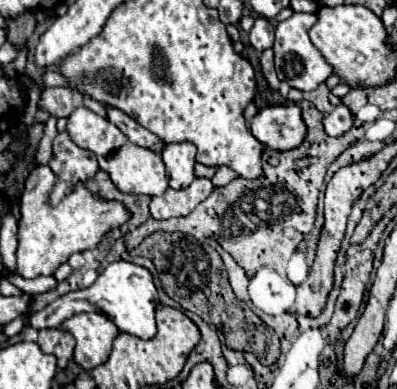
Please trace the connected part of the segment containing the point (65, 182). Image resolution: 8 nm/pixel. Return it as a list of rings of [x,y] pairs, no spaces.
[[[61,131],[53,141],[53,157],[47,163],[55,173],[57,181],[49,193],[49,203],[57,205],[67,193],[71,193],[77,183],[87,183],[95,179],[99,165],[97,157],[75,145],[67,131]]]

